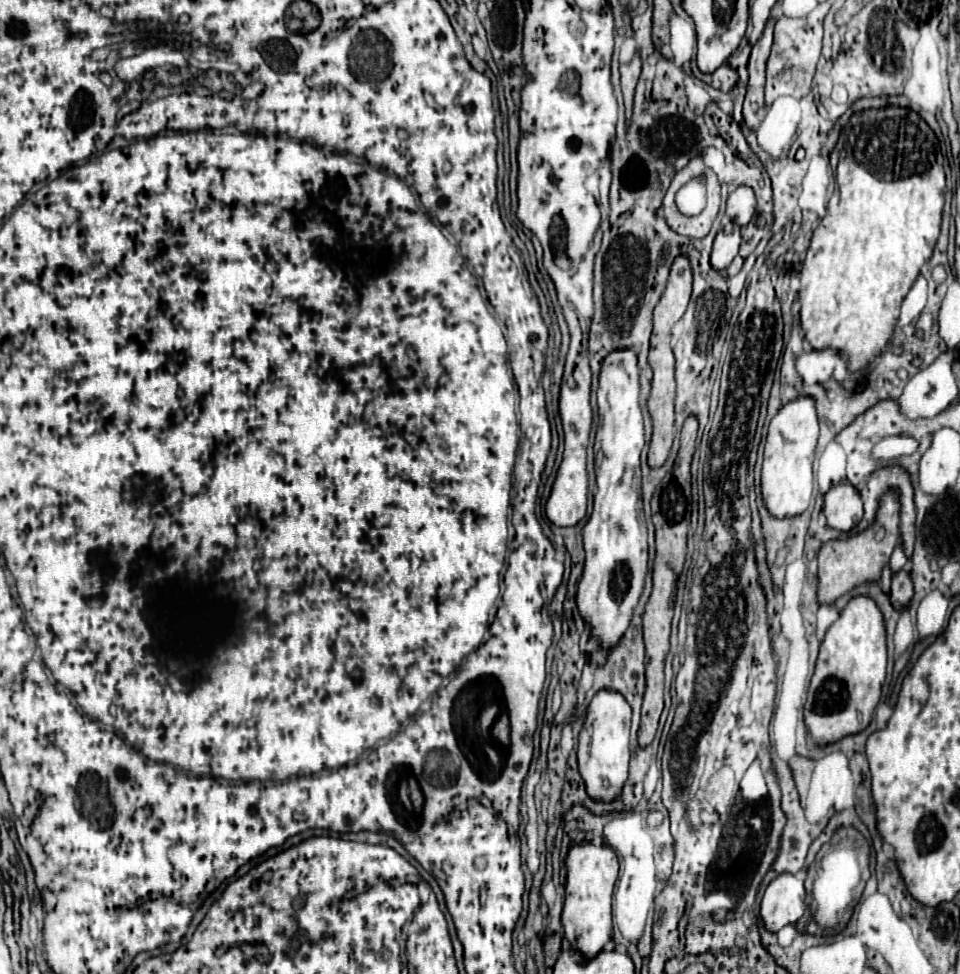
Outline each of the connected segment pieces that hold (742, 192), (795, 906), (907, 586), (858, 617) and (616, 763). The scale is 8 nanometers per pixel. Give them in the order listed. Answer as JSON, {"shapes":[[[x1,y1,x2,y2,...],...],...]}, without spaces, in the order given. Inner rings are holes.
{"shapes":[[[738,187,736,191,730,193,728,203,726,203,726,217,734,221,740,227,746,227,754,215,756,199,754,191,750,187]],[[782,873,764,891,760,917,766,931,776,933,788,923,796,923,804,915,806,889,800,875]],[[900,571,892,577,892,589,890,589,890,601,892,601,892,607,902,611,904,607,908,607,910,599,914,595,914,587,912,587,912,581,910,581,910,575]],[[854,597,840,613,840,619,832,623,820,643,820,653,816,659,816,671,810,681,806,705,804,705,804,725,818,747,832,745,848,735,856,735,870,725,872,713,880,701,882,683,886,679,886,631,884,619,878,605,866,597]],[[614,691,596,693,596,697,588,707,578,741,578,765,586,785,586,793,594,801,604,801,604,803,614,801,616,797,620,797,622,787,628,779,630,715,632,715,630,705,626,703,626,699,622,699,622,695]]]}

